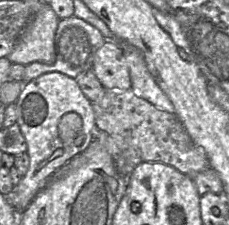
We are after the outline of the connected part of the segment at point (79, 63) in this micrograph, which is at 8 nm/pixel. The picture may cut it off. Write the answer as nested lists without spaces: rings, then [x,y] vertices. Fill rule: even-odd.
[[[76,16],[60,19],[55,33],[56,59],[52,64],[32,62],[25,66],[24,83],[28,83],[42,74],[50,72],[63,73],[69,77],[76,78],[80,73],[93,68],[95,53],[105,42],[101,32]]]

